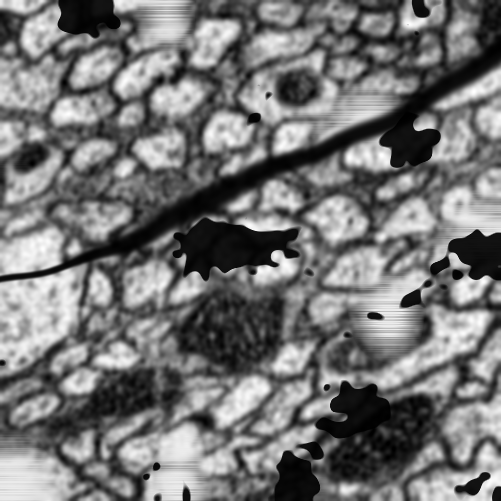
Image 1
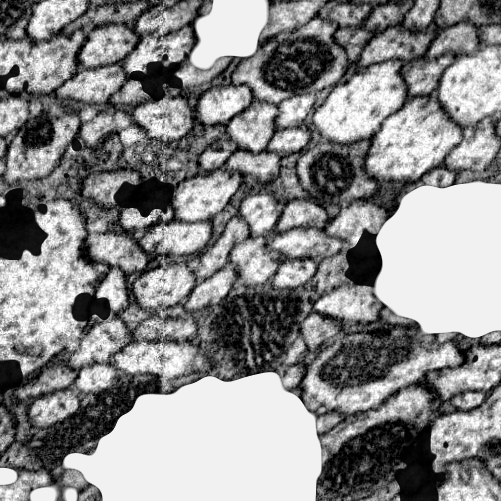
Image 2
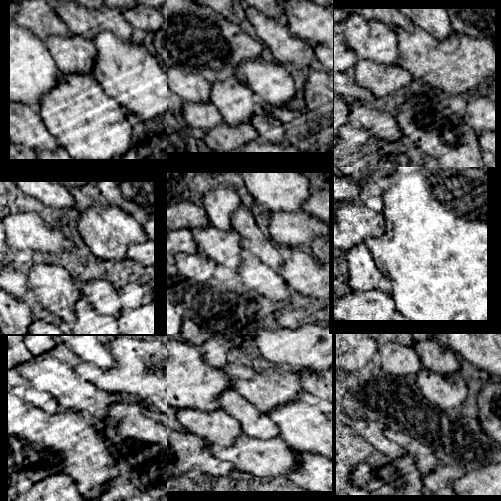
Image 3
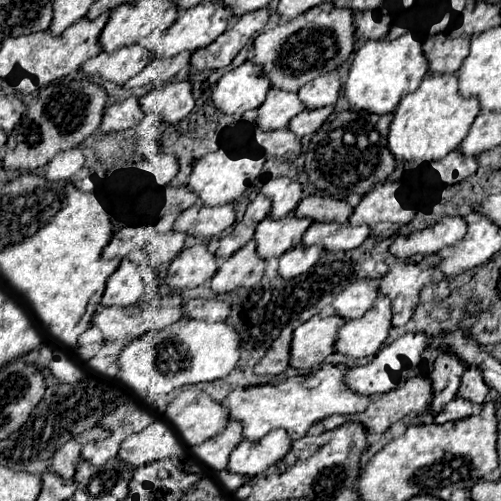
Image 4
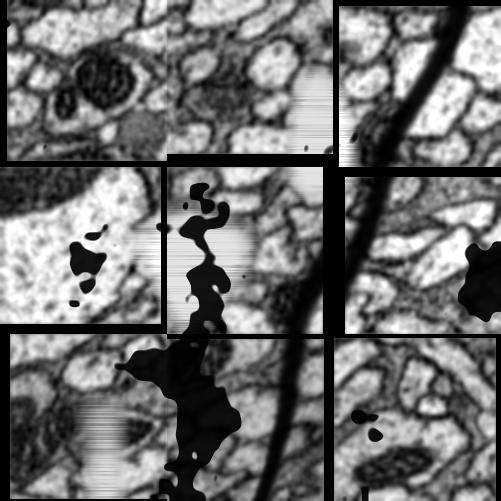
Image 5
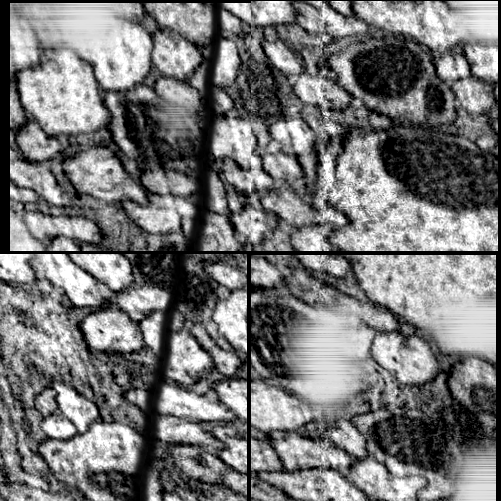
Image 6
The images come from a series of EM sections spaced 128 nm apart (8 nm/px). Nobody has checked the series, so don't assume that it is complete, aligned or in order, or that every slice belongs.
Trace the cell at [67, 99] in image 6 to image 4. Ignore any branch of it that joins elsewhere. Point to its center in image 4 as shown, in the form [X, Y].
[429, 125]

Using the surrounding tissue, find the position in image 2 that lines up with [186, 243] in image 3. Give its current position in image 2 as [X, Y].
[308, 238]

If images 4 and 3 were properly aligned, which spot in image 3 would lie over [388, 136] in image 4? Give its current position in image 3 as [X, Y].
[117, 122]

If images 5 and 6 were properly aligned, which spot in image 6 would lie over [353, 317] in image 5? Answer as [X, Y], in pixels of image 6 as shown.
[139, 323]

